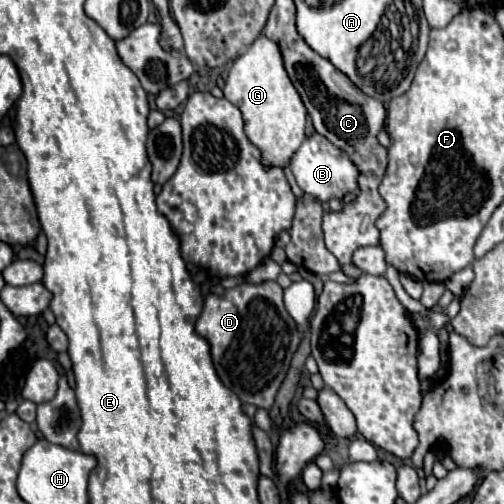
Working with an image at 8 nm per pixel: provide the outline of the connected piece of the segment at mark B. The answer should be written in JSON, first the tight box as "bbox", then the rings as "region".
{"bbox":[290,133,358,203],"region":[[[314,133],[312,137],[308,137],[302,143],[298,153],[290,161],[290,169],[292,169],[292,175],[296,177],[298,187],[304,193],[318,197],[322,203],[326,203],[332,197],[342,199],[346,193],[358,189],[358,183],[356,183],[358,169],[356,169],[356,165],[338,147],[334,147],[326,137],[322,137],[318,133]]]}

